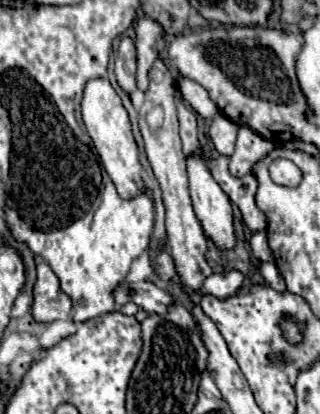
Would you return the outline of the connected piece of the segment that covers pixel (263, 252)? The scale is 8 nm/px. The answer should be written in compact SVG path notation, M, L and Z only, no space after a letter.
M260 230L252 236L250 240L250 248L252 248L252 254L260 260L260 262L272 262L272 252L268 248L268 240L266 240L266 232Z

